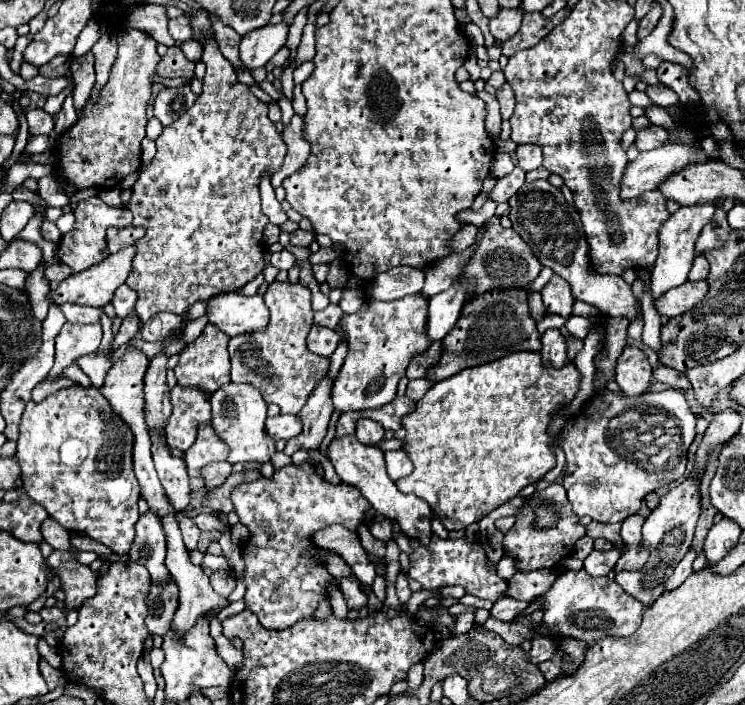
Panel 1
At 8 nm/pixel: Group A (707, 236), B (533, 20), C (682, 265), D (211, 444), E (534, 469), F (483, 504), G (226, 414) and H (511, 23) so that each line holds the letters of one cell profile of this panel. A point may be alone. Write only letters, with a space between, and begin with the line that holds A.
A
B
C
D
E F
G
H

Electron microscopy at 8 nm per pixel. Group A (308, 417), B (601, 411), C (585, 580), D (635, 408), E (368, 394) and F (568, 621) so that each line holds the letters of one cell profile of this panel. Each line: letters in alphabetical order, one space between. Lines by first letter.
A
B D
C F
E

